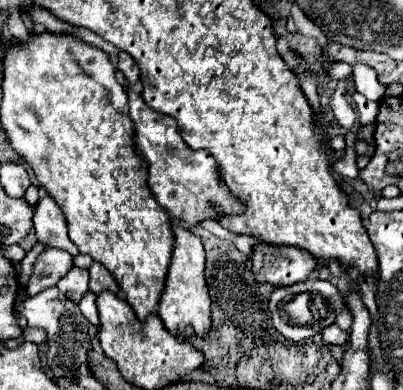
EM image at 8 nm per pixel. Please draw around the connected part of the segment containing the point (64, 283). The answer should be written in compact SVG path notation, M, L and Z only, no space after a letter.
M72 268L72 272L68 272L68 276L64 276L64 280L60 280L58 288L68 294L68 300L72 302L80 302L80 298L88 292L88 270L82 268Z

